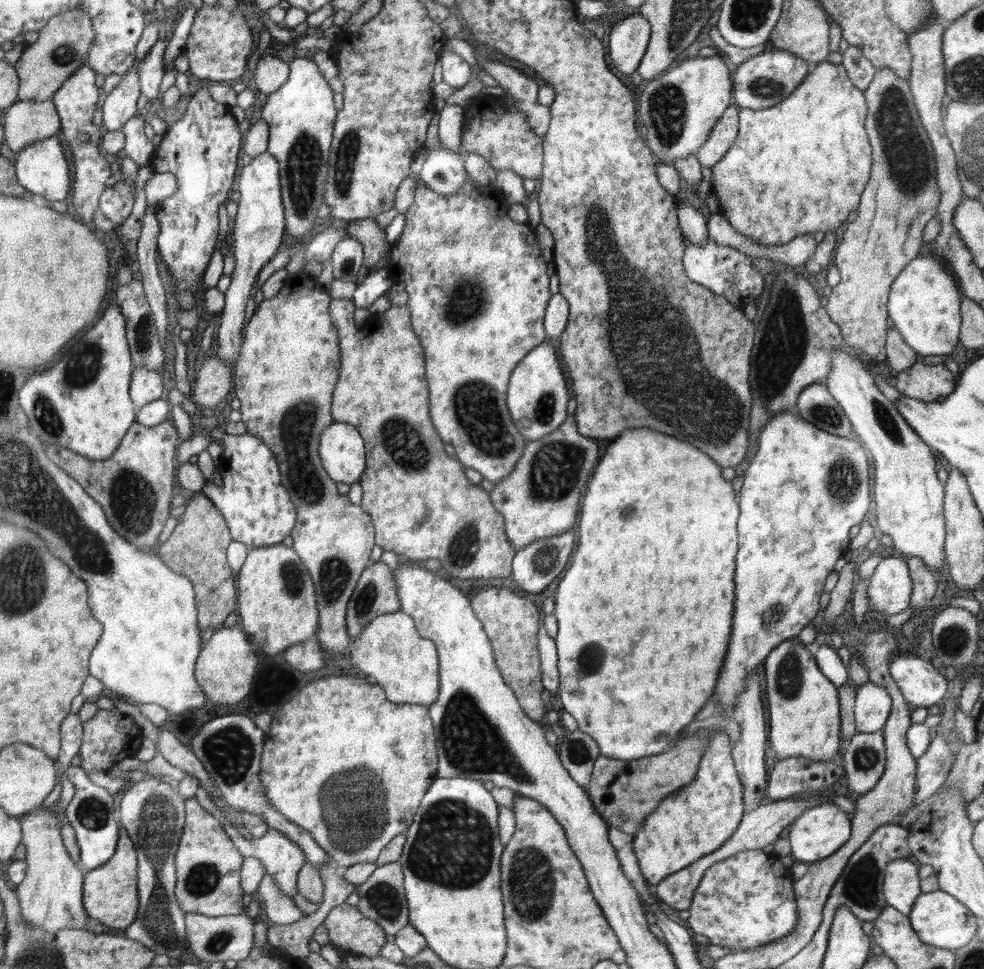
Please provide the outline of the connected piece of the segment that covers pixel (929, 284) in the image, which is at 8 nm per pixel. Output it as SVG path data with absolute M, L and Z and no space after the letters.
M928 254L913 258L890 287L887 314L904 342L918 357L951 355L959 344L961 326L960 292L940 257Z

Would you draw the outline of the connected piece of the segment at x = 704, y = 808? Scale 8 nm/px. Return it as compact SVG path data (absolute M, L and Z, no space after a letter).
M722 730L710 733L694 782L662 800L633 836L632 847L648 884L657 885L669 874L714 853L734 834L744 817L743 787L731 758L731 735Z

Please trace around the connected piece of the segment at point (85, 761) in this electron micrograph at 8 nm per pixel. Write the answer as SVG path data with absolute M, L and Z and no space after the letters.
M117 708L100 709L96 716L83 722L83 737L79 748L81 767L86 773L90 773L91 770L108 772L115 763L122 762L124 758L136 756L142 738L142 731L134 718L123 714Z

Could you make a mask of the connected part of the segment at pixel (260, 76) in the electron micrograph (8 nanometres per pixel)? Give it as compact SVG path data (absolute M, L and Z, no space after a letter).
M262 54L254 75L254 83L263 97L275 93L287 82L290 74L289 64L274 55Z

